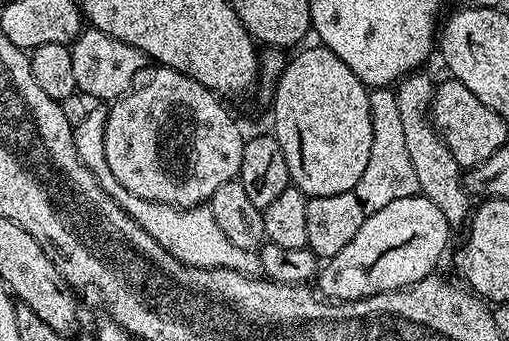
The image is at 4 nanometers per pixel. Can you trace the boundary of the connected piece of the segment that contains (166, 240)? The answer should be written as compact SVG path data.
M105 109L90 110L79 122L77 119L74 126L76 152L80 156L80 160L84 160L84 164L94 173L100 188L104 188L104 192L108 192L108 196L112 196L112 200L116 200L116 204L120 204L120 208L124 208L124 212L128 212L128 216L132 216L132 220L136 220L136 224L140 224L140 228L144 228L144 232L148 232L148 236L152 236L168 253L176 256L176 260L200 268L228 268L241 274L261 275L262 261L258 258L257 253L232 244L232 240L228 240L228 236L224 236L220 224L216 224L216 216L212 216L209 205L183 208L169 206L163 202L144 200L144 196L136 196L133 192L128 192L128 188L124 188L124 184L120 184L120 180L116 180L104 154L106 115Z

